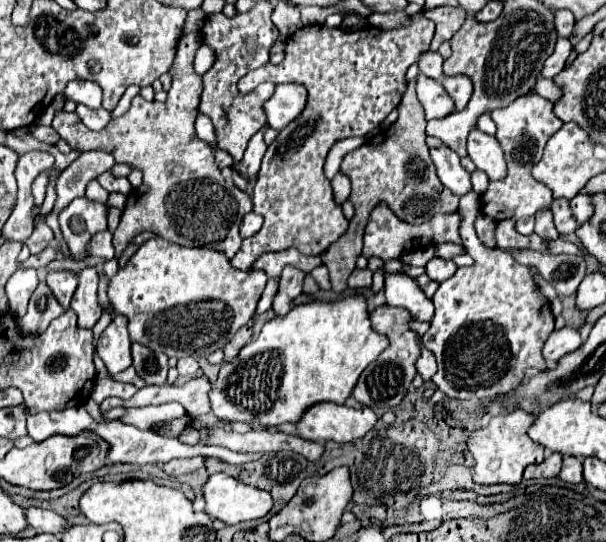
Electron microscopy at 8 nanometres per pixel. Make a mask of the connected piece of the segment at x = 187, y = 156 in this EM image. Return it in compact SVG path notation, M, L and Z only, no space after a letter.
M199 33L181 37L169 70L173 80L167 102L147 102L141 96L135 96L129 112L111 120L101 132L87 130L75 112L59 112L53 120L53 128L73 150L103 150L113 154L117 164L129 164L143 172L143 184L127 196L119 228L113 234L115 258L119 258L127 242L143 230L151 230L181 246L221 250L229 260L241 246L239 218L253 210L251 196L239 190L217 168L211 146L195 134L197 106L201 100L198 93L202 93L203 86L202 76L194 71L193 61L201 45Z

